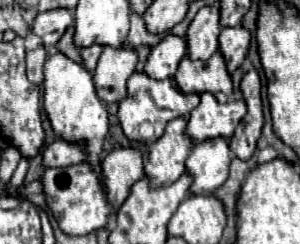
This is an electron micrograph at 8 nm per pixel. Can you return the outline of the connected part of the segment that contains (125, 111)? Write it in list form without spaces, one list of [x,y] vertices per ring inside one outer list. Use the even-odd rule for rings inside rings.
[[[135,72],[135,74],[127,80],[127,98],[119,102],[117,120],[119,120],[123,132],[125,132],[125,136],[127,136],[129,140],[143,142],[143,144],[151,144],[153,140],[157,140],[157,138],[163,134],[167,122],[171,122],[173,118],[179,118],[179,116],[187,118],[189,112],[191,112],[197,104],[199,104],[199,96],[195,96],[195,94],[183,94],[183,92],[177,88],[177,84],[175,84],[173,78],[153,80],[153,78],[149,78],[147,74],[143,74],[143,72],[141,72],[141,74]],[[147,124],[151,124],[151,126],[153,126],[153,132],[155,132],[155,134],[149,136],[149,138],[147,138],[145,134],[141,134],[141,128],[147,126]]]

